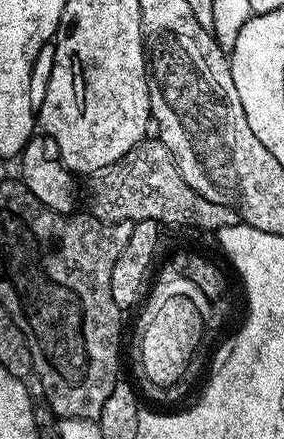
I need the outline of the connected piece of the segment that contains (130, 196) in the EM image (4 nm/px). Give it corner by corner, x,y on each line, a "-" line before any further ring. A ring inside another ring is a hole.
148,137
138,143
121,161
96,171
90,176
91,207
90,214
96,215
106,223
140,223
146,219
161,225
180,223
183,227
200,227
203,231
218,233
229,225
241,222
239,214
231,207
217,205
201,193
197,193
181,177
169,149
158,138

